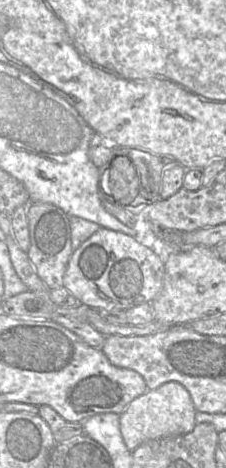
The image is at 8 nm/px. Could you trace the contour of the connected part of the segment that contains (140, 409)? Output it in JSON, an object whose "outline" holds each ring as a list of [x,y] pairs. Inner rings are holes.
{"outline":[[[167,382],[136,397],[120,414],[120,431],[123,440],[132,452],[142,443],[191,432],[196,426],[197,410],[188,390],[178,382]]]}

